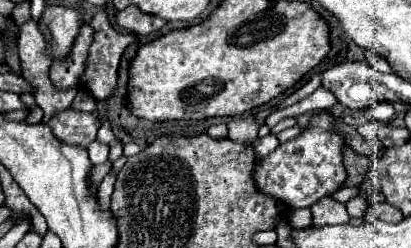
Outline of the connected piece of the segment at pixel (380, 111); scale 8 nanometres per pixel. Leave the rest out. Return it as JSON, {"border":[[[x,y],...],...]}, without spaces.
{"border":[[[381,101],[381,103],[373,105],[373,107],[369,109],[369,113],[371,113],[375,119],[379,119],[379,121],[391,121],[391,117],[395,115],[395,109],[393,109],[391,103]]]}

